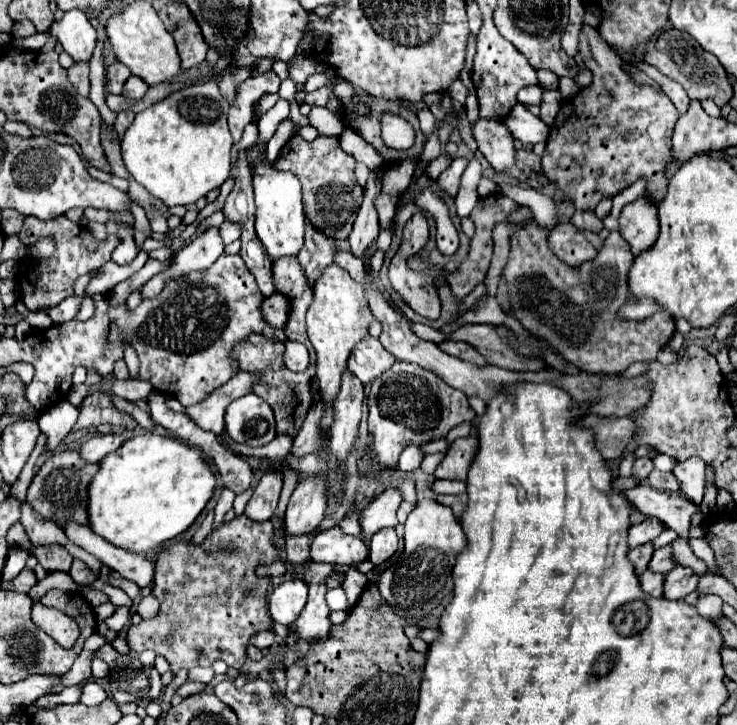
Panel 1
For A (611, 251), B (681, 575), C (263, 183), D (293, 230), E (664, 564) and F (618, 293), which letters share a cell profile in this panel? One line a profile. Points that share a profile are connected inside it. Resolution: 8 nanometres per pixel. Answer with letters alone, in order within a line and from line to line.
A F
B
C D
E

